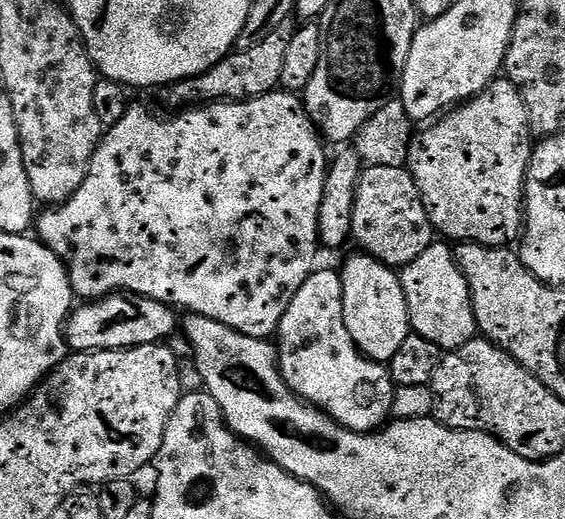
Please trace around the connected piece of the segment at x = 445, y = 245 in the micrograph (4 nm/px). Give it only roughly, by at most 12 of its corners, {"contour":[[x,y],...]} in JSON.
{"contour":[[450,242],[399,280],[414,334],[445,353],[476,338],[471,290]]}

